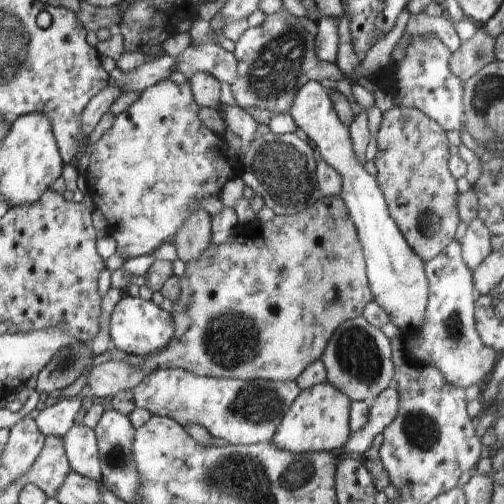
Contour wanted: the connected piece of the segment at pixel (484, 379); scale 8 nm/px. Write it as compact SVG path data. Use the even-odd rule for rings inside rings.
M455 238L447 248L437 254L430 261L425 262L426 278L429 282L427 300L427 317L420 330L405 334L405 351L411 360L418 360L426 365L435 366L449 385L468 388L472 385L483 387L491 379L492 371L500 355L489 346L486 346L479 337L475 321L475 301L473 275L464 262L461 244Z

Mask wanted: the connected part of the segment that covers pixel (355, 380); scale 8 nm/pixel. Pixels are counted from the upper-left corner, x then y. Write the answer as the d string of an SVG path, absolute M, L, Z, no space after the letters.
M363 316L345 320L332 333L326 348L319 358L327 370L327 381L343 392L351 401L365 402L369 406L373 400L394 384L395 366L391 358L391 342L382 330L374 328Z

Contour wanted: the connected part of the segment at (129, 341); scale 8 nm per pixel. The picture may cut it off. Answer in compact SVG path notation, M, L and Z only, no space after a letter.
M123 296L116 303L110 320L109 335L112 347L135 358L145 358L162 350L170 342L175 331L173 318L168 311L161 309L151 300L145 301L140 297Z

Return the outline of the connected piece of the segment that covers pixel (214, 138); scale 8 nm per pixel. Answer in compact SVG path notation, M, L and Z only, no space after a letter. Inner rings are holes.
M164 79L163 81L149 86L146 90L143 90L138 99L129 106L128 110L115 116L112 127L108 129L97 142L92 144L92 152L89 154L90 163L86 165L87 172L85 174L85 176L90 178L90 182L86 181L86 184L88 184L88 188L90 188L90 194L92 194L94 202L96 202L96 206L98 206L98 210L102 211L102 214L106 217L108 230L105 234L112 236L112 238L116 240L117 247L115 254L118 256L129 259L143 254L153 254L150 252L157 246L160 247L164 240L173 240L176 232L183 226L183 222L193 213L194 209L197 209L195 206L196 201L199 201L206 195L220 194L224 184L230 179L240 176L243 171L242 155L239 156L233 148L230 148L223 136L218 136L207 126L203 125L198 116L199 109L188 81L177 85L170 79Z

